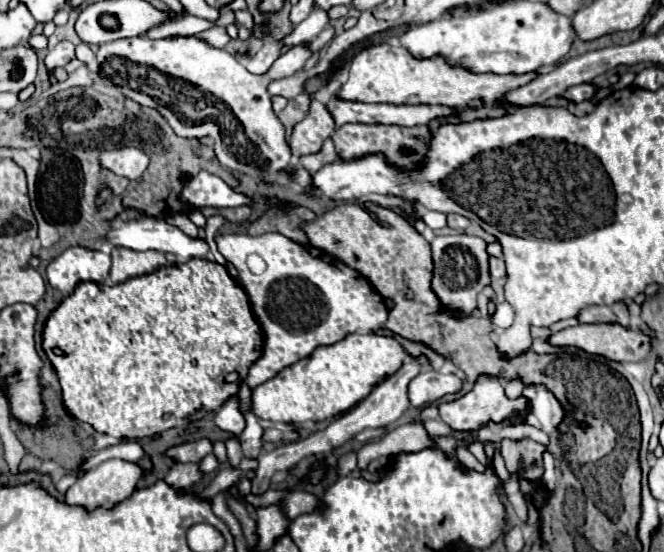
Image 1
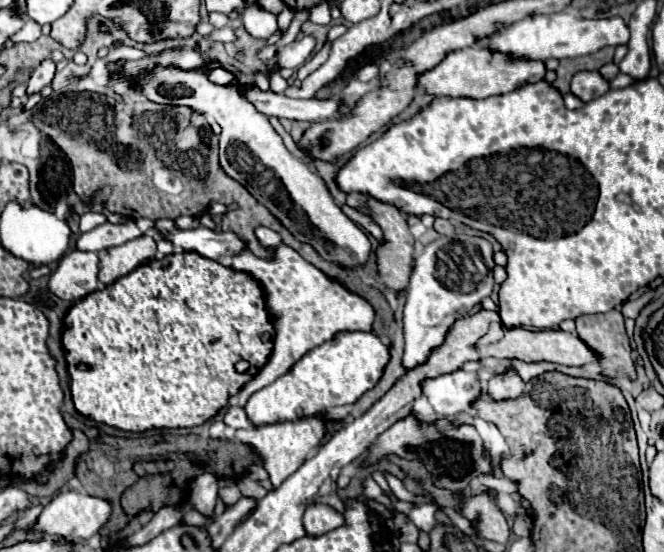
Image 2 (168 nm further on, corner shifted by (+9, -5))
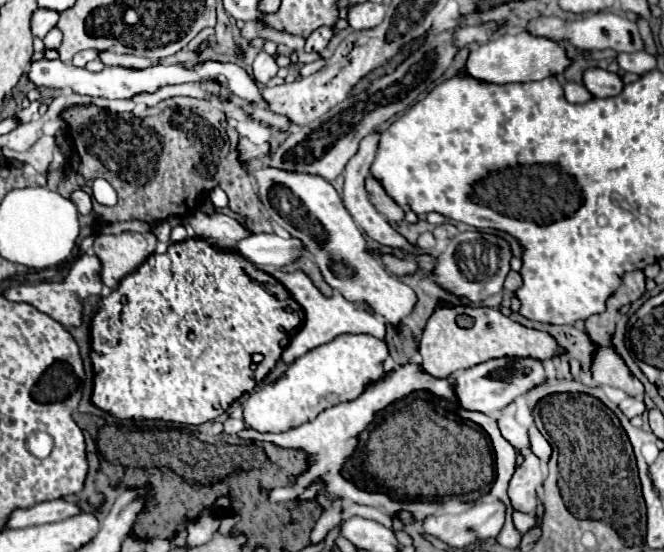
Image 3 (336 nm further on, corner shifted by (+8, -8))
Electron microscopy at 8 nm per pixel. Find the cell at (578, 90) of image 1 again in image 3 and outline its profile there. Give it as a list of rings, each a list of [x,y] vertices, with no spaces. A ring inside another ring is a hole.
[[[587,69],[583,75],[583,83],[593,93],[593,97],[613,97],[623,91],[623,81],[617,73],[609,73],[605,69]]]

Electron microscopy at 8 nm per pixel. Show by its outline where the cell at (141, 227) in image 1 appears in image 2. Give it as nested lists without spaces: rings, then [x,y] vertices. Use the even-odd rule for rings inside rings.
[[[198,226],[194,230],[174,228],[174,230],[166,232],[166,234],[162,234],[162,238],[172,242],[172,246],[176,250],[198,252],[200,256],[216,260],[216,262],[236,254],[238,250],[242,250],[246,246],[236,234],[210,230],[206,226]]]

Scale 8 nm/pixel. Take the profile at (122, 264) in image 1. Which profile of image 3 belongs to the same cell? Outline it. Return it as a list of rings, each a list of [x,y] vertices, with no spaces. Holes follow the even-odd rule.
[[[125,231],[119,235],[99,235],[93,251],[101,261],[101,281],[115,289],[123,277],[133,273],[149,255],[155,253],[157,237],[153,233]]]

